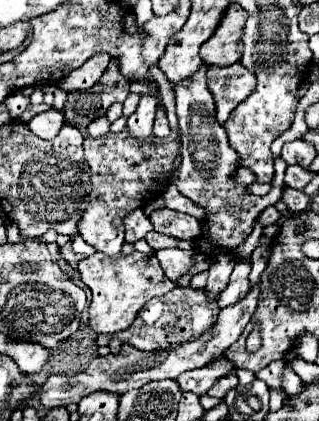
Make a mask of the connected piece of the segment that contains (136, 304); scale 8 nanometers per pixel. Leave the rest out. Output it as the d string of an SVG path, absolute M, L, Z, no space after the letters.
M134 251L132 255L104 255L94 253L92 257L86 257L78 263L78 271L82 281L92 291L92 303L90 303L90 327L96 333L118 333L132 325L138 311L144 307L150 297L164 295L174 289L174 283L164 277L164 271L160 269L160 263L156 261L156 255L142 255Z

